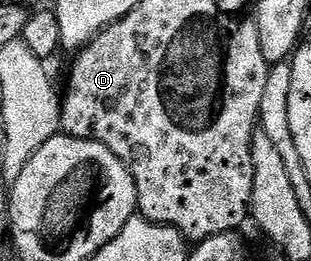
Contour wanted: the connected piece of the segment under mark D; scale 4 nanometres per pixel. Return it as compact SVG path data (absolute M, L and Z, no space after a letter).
M175 35L167 41L165 47L157 49L163 51L88 51L86 47L80 48L79 57L73 63L73 76L69 79L73 88L63 95L60 130L76 139L92 139L95 143L101 143L107 149L111 149L115 157L125 162L125 167L137 186L137 209L140 218L166 227L176 227L189 241L200 241L236 232L237 226L244 219L248 220L251 215L255 150L253 130L257 127L257 115L262 107L257 103L217 103L217 95L213 95L213 91L197 91L197 83L217 83L217 75L221 75L221 51L177 51Z

